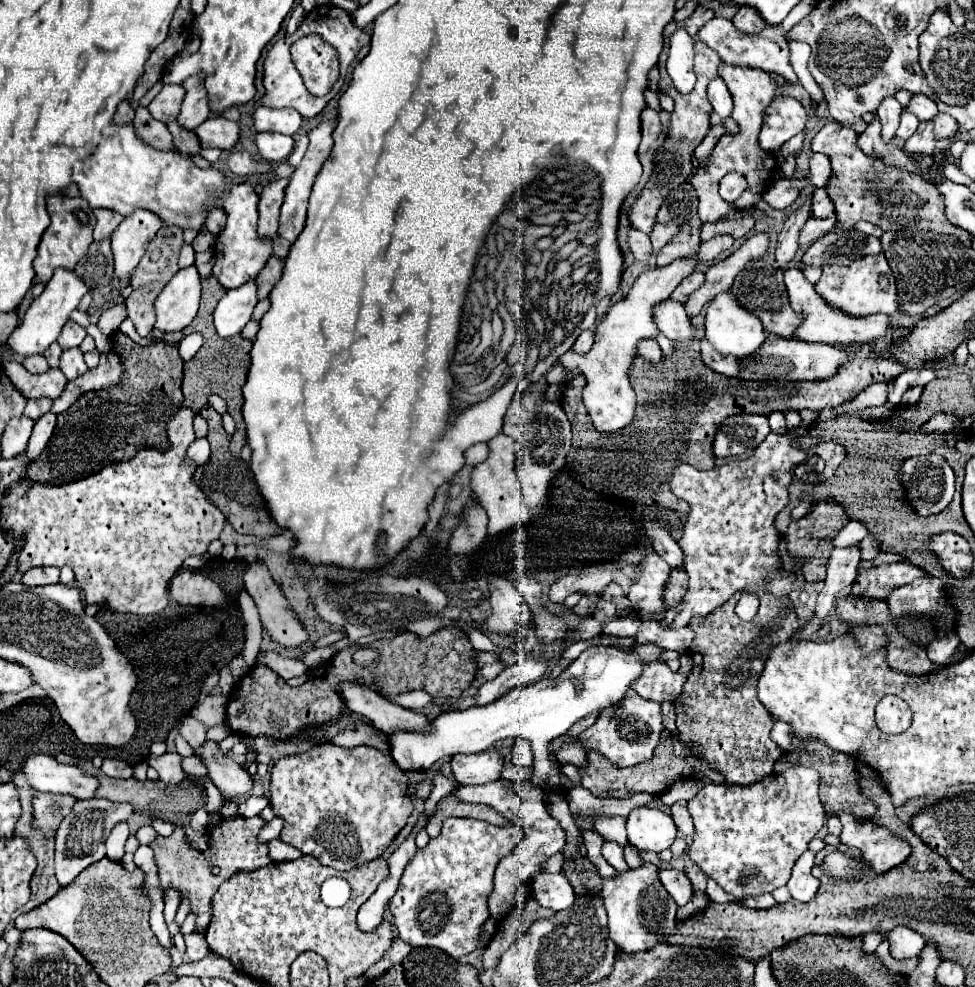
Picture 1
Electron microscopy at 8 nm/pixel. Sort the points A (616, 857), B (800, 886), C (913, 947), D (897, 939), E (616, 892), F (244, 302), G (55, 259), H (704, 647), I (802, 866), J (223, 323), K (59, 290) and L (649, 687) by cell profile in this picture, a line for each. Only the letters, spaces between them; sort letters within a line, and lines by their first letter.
A
B I
C D
E
F J
G
H
K
L

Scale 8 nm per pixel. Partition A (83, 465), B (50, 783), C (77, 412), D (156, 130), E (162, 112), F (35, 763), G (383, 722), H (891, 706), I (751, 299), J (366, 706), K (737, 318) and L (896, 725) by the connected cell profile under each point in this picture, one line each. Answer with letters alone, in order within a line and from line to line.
A C
B F
D
E
G J
H L
I
K

